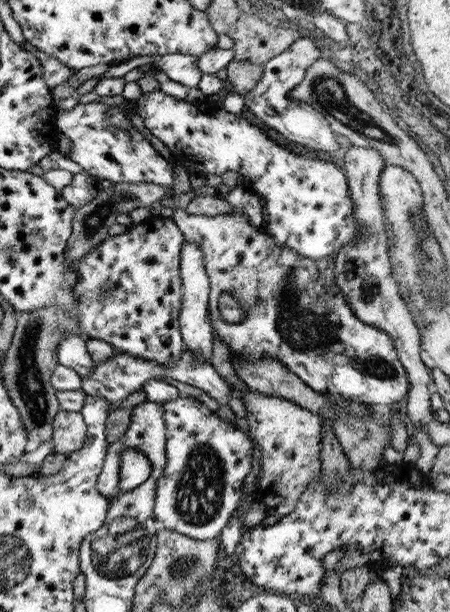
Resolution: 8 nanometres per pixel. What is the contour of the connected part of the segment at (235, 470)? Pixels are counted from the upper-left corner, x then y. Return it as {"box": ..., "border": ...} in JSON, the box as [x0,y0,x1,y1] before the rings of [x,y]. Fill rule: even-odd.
{"box":[153,397,253,540],"border":[[[191,397],[174,398],[161,405],[166,442],[164,445],[166,464],[156,479],[153,517],[159,526],[192,539],[205,540],[219,537],[226,526],[236,503],[242,497],[241,491],[246,475],[250,473],[253,442],[235,423],[224,423],[216,413],[209,411],[202,402]]]}

